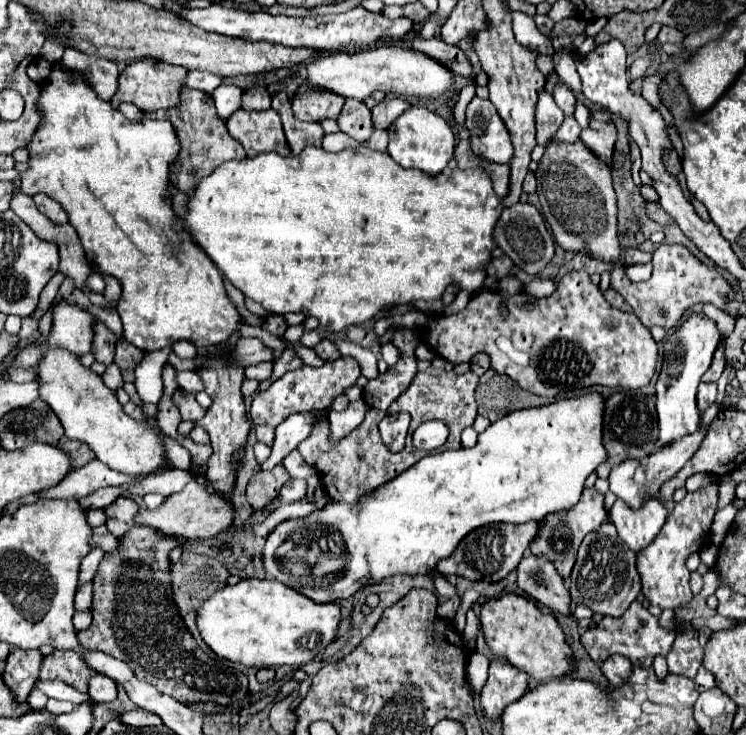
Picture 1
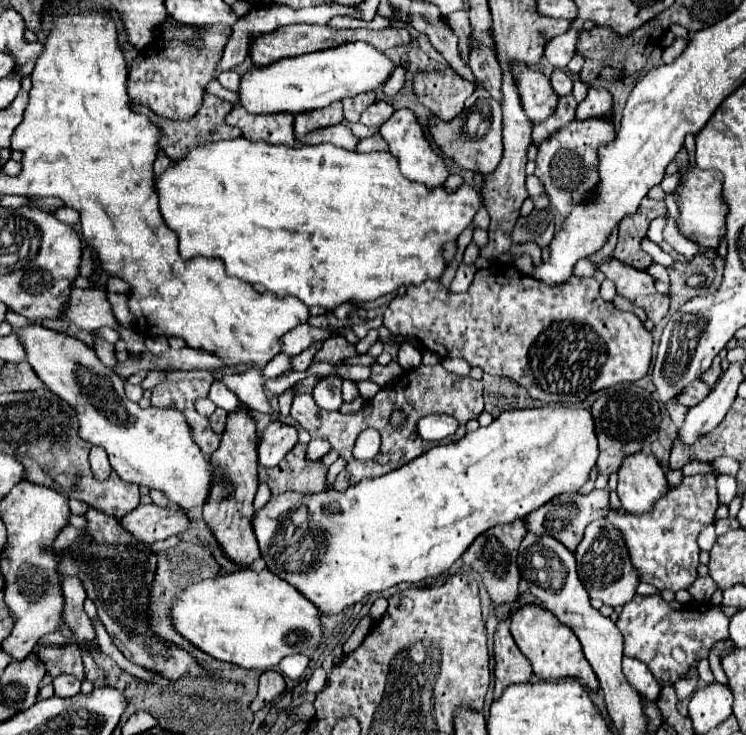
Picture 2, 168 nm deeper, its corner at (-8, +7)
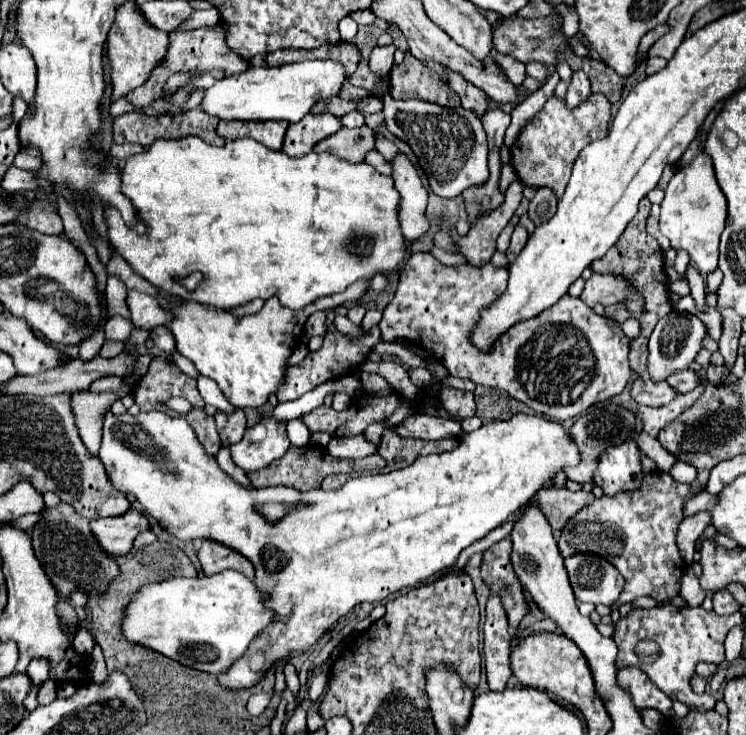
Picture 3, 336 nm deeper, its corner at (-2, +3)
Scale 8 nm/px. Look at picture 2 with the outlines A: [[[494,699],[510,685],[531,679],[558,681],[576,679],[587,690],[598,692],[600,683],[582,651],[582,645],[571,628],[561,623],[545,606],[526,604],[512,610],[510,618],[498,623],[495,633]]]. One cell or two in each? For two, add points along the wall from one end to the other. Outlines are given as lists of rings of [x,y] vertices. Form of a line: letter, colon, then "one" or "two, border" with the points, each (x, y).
A: two, border (507, 620), (510, 635), (520, 652), (530, 663), (533, 678)

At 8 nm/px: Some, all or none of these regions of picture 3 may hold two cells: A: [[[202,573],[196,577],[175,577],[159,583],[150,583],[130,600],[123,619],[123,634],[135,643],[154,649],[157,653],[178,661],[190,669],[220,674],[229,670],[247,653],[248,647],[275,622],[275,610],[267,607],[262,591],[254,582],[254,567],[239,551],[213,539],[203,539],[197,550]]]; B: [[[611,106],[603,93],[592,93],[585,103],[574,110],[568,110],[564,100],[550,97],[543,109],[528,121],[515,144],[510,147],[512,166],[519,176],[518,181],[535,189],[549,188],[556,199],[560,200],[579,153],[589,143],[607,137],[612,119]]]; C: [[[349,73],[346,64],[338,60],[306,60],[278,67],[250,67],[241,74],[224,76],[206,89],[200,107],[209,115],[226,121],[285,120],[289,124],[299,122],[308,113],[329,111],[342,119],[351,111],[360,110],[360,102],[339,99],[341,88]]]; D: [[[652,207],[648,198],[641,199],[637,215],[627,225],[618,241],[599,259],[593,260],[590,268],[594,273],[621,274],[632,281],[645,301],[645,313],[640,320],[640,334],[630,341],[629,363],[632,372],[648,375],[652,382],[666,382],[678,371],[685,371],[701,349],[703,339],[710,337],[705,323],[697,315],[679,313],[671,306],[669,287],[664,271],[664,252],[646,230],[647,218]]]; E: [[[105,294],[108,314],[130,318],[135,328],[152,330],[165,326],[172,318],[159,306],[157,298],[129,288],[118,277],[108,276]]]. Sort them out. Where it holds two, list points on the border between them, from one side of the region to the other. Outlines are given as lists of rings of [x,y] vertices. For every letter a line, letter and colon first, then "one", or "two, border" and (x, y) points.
A: two, border (202, 573), (209, 575), (225, 569), (233, 569), (253, 580)
B: one
C: two, border (337, 96), (320, 100), (311, 109), (312, 111)
D: two, border (673, 310), (668, 312), (653, 327), (648, 337), (646, 374)
E: two, border (129, 288), (126, 291), (125, 303), (130, 317)

